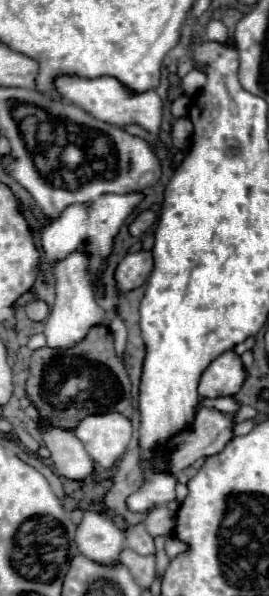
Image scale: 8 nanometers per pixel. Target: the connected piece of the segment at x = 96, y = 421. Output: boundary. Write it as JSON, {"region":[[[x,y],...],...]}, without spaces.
{"region":[[[100,413],[84,417],[74,433],[98,465],[112,467],[132,439],[132,423],[122,413]]]}

